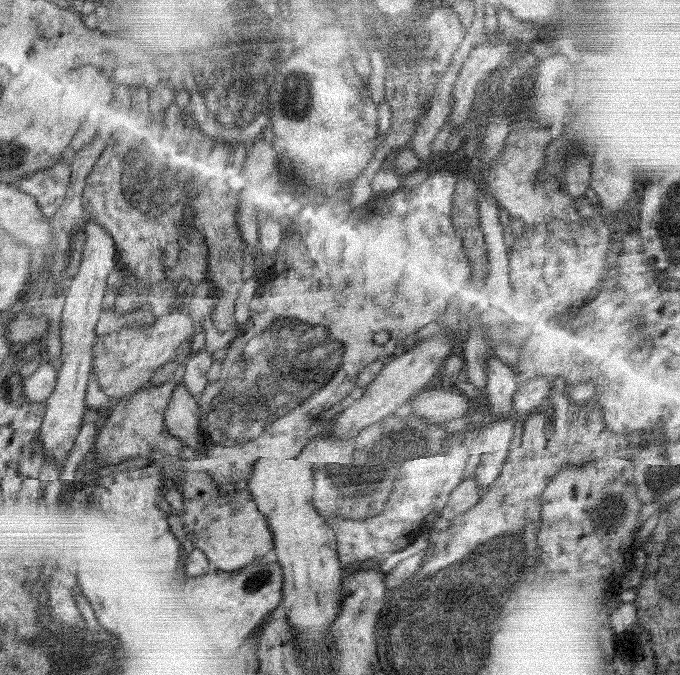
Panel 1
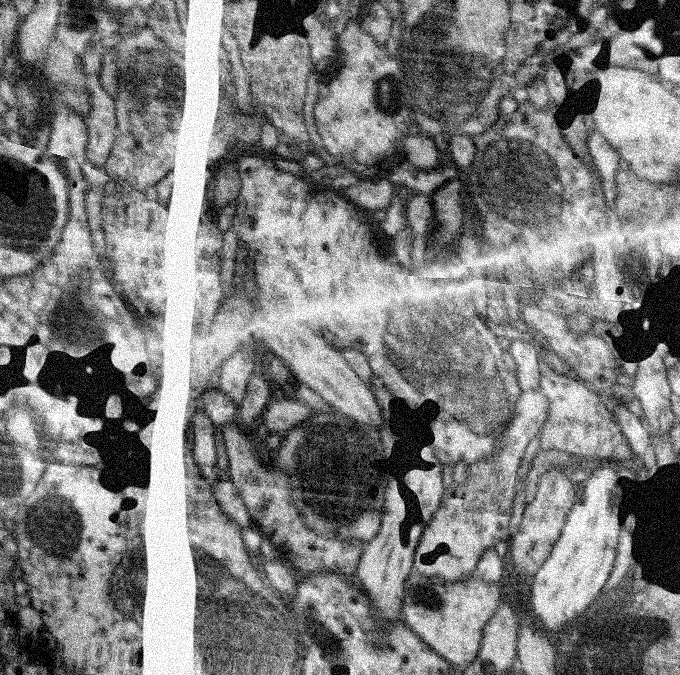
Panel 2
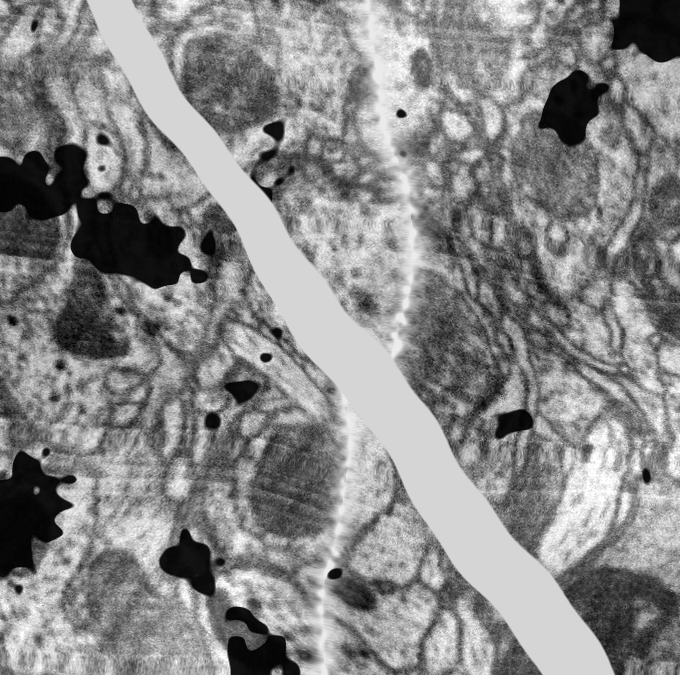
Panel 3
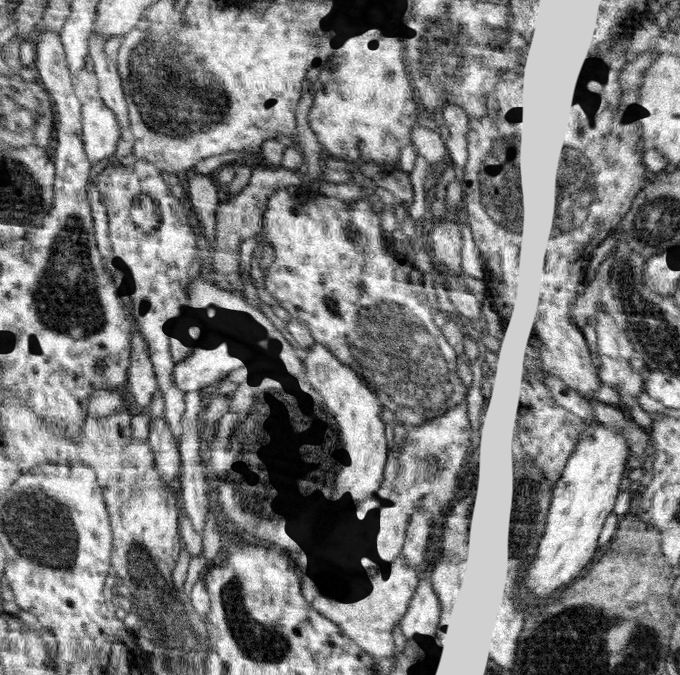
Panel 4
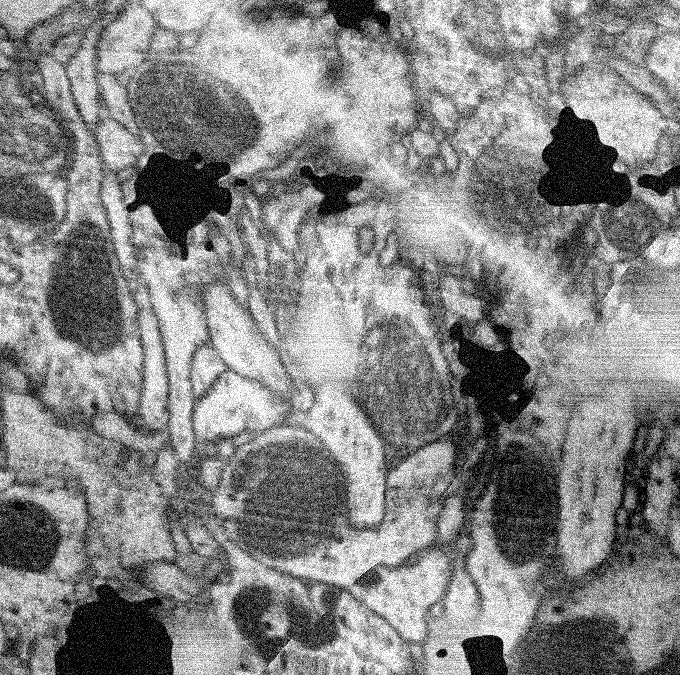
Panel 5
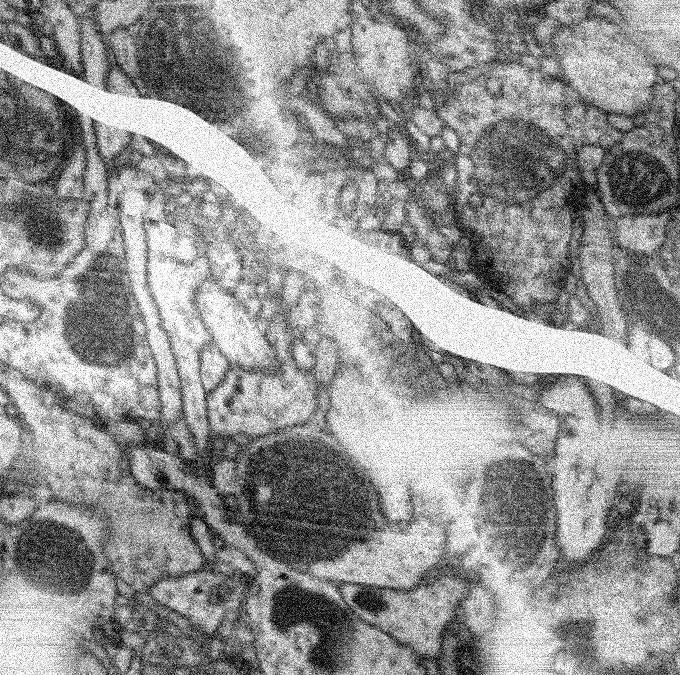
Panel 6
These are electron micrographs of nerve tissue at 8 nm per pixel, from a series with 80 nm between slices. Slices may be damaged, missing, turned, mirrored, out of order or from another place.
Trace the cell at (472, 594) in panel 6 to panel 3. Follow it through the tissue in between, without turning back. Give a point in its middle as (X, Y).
(442, 647)

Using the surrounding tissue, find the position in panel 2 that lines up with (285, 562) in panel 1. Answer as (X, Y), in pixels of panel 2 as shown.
(404, 582)

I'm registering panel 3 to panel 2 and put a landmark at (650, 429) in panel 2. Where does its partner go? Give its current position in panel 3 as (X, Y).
(643, 400)

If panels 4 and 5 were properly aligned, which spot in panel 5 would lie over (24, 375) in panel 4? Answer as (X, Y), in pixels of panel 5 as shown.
(38, 388)

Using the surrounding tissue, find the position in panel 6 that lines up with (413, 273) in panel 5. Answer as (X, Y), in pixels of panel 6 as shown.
(399, 236)

